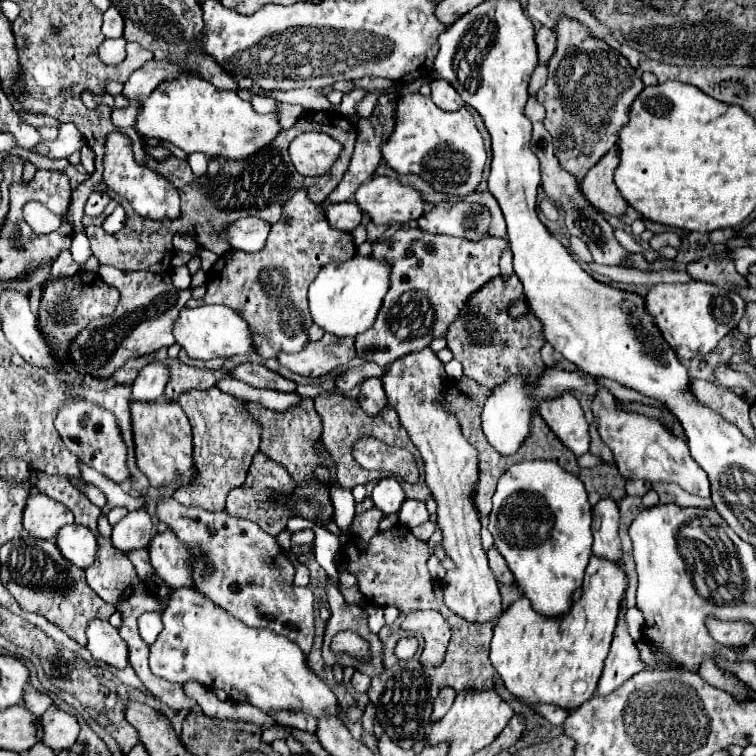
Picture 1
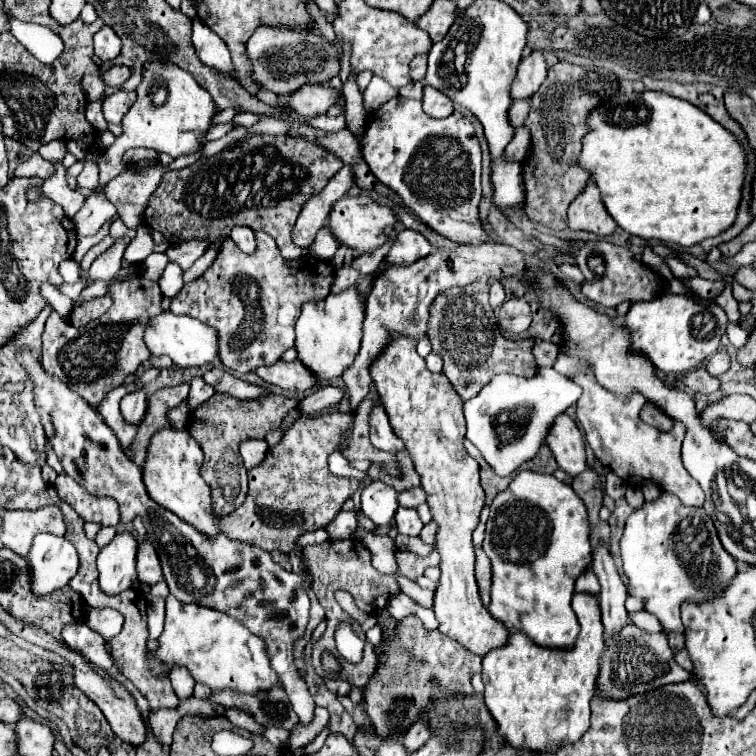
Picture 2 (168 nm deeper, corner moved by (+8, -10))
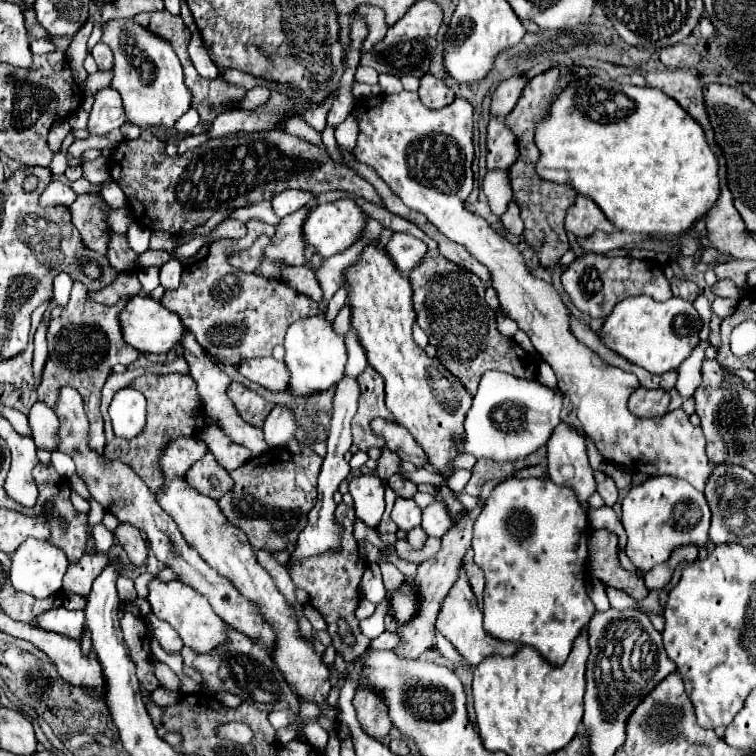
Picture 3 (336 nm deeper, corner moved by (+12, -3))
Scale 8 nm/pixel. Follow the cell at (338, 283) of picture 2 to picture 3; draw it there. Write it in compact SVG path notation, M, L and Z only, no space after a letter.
M340 287L340 291L338 291L338 293L330 299L330 303L328 303L328 313L326 313L326 315L330 315L330 317L328 317L328 323L332 323L332 321L336 319L338 311L344 307L344 303L346 303L346 289Z

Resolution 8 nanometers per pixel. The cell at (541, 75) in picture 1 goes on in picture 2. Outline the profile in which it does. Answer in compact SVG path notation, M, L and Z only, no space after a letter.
M514 100L512 106L510 106L510 122L514 128L522 126L526 116L528 116L528 108L530 108L530 102L528 100Z

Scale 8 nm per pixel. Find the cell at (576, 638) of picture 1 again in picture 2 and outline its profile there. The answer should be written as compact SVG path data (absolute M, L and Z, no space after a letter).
M586 592L574 594L572 606L582 628L574 646L544 648L524 636L524 632L512 632L504 648L494 648L482 660L486 706L498 722L500 734L516 748L536 752L556 750L564 742L578 740L588 730L590 700L604 652L604 628L598 596Z

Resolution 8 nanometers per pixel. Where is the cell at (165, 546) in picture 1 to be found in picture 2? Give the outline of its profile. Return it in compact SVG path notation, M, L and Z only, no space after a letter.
M144 540L138 546L138 554L136 554L136 570L138 570L138 580L146 582L146 584L158 584L164 580L162 576L162 568L160 568L160 560L156 556L156 548L152 546L152 542Z

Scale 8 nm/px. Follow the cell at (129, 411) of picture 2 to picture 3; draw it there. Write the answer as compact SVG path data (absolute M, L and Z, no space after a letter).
M120 389L110 403L110 419L116 437L132 439L146 425L146 399L140 391Z

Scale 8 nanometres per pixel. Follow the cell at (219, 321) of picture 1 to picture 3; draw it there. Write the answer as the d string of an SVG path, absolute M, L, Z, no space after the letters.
M148 295L132 297L126 303L126 307L120 311L118 321L120 321L124 341L134 349L138 349L140 353L168 353L170 349L174 349L174 345L180 343L180 337L184 333L184 325L180 317Z

